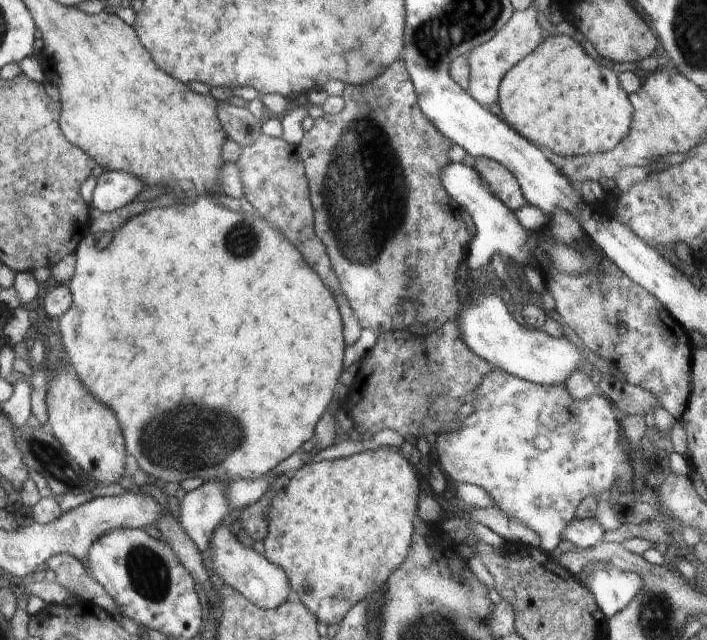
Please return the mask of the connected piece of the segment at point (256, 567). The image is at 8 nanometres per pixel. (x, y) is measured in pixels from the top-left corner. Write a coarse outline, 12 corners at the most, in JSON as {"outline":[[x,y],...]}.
{"outline":[[233,527],[210,536],[209,568],[258,608],[292,598],[284,570]]}

